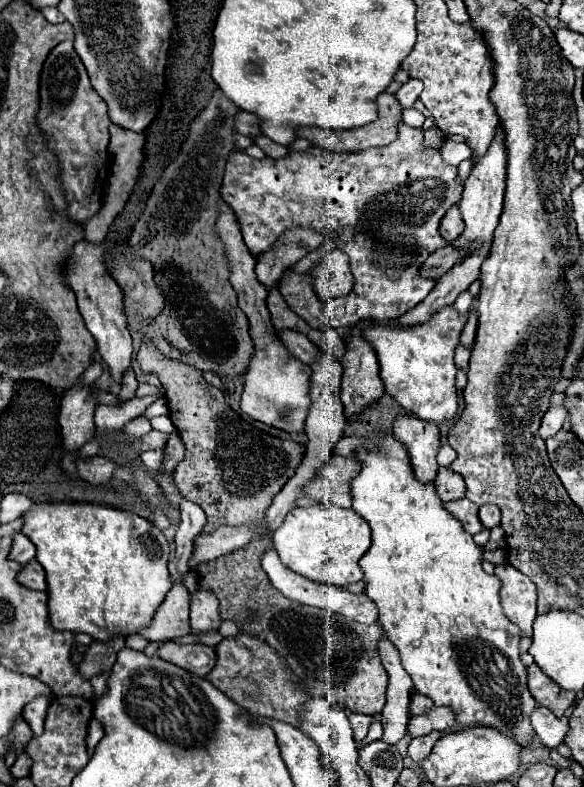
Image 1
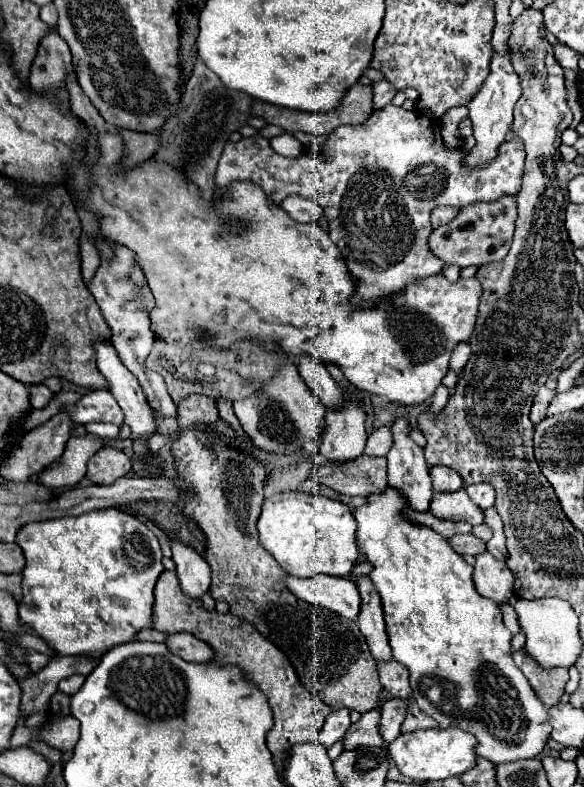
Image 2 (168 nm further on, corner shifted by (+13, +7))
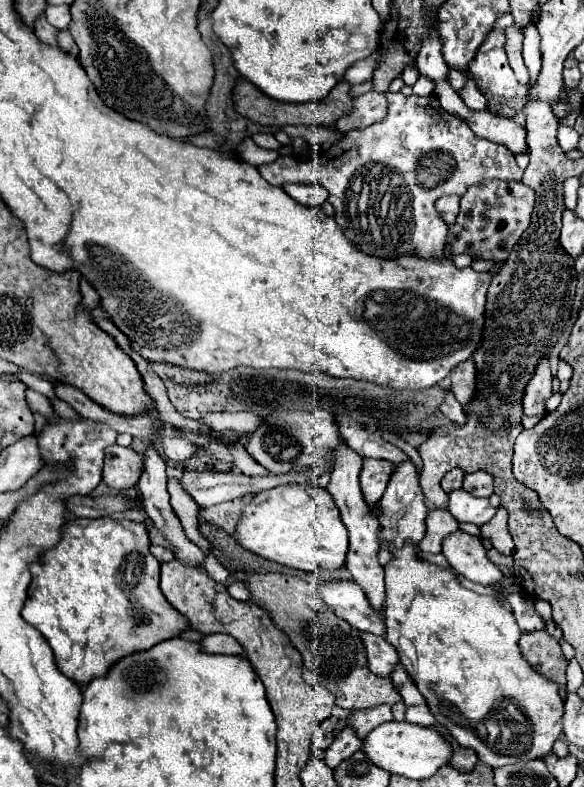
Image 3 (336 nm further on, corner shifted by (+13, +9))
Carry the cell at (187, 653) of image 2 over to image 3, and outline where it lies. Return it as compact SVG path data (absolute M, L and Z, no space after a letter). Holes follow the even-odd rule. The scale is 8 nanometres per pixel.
M206 635L200 641L202 651L206 653L220 653L220 655L242 655L242 647L238 645L236 639L232 639L230 635Z

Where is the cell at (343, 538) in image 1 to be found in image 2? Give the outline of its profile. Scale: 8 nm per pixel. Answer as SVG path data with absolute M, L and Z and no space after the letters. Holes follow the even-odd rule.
M284 491L268 495L258 517L258 541L294 577L314 577L320 573L346 577L360 557L354 515L344 503L320 493Z

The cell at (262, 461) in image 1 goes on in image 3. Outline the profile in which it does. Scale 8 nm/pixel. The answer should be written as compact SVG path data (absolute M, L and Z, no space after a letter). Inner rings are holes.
M246 573L248 579L244 581L244 585L250 591L250 603L258 605L260 609L268 611L268 615L272 617L274 625L286 633L290 637L290 643L300 651L300 655L304 657L304 665L308 667L308 677L312 683L318 683L322 687L326 687L334 697L336 697L336 705L348 711L356 711L356 709L368 709L368 707L376 707L382 703L388 703L394 711L394 719L396 721L404 721L404 701L400 699L400 693L394 689L394 683L390 677L378 677L368 669L368 659L366 659L366 647L360 639L360 631L354 629L352 625L348 625L344 619L338 619L336 613L326 607L326 603L310 589L310 585L304 579L292 577L292 575L284 575L284 573Z

